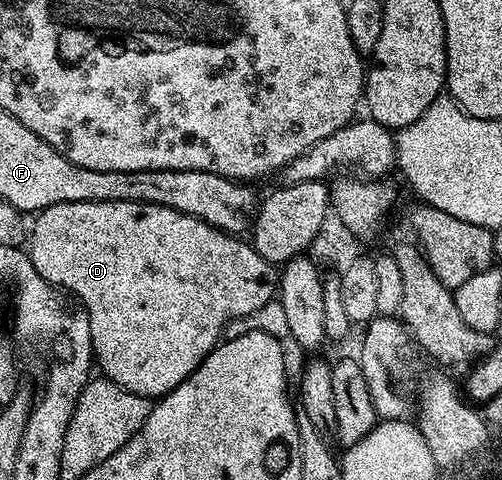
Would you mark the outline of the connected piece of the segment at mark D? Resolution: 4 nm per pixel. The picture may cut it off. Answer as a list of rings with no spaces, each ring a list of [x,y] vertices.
[[[57,202],[46,210],[37,211],[35,218],[38,219],[35,220],[34,227],[31,225],[28,230],[28,253],[36,272],[51,286],[78,294],[82,301],[81,309],[90,322],[97,369],[99,366],[102,369],[99,371],[115,384],[149,400],[157,400],[168,391],[175,390],[214,351],[223,337],[226,325],[232,320],[248,316],[264,308],[264,304],[275,301],[280,277],[279,267],[275,263],[263,260],[249,241],[226,234],[191,214],[176,212],[176,208],[164,208],[160,204],[147,202]]]

